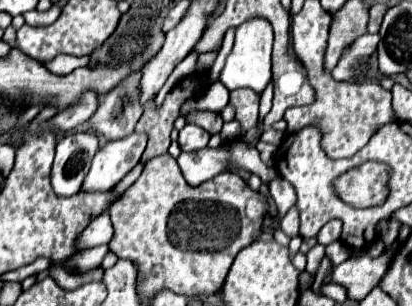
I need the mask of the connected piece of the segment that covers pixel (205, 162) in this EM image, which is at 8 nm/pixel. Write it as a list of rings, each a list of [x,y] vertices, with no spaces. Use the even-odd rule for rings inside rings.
[[[237,139],[221,143],[219,147],[203,147],[203,151],[189,151],[177,157],[177,163],[189,185],[201,185],[207,179],[213,179],[217,173],[223,173],[231,167],[247,169],[249,173],[263,177],[263,183],[269,183],[277,177],[275,166],[267,167],[261,161],[255,145]]]

